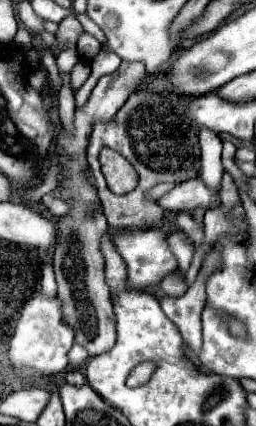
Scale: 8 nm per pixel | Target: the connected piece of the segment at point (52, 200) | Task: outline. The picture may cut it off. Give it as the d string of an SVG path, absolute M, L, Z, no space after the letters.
M46 194L46 196L42 198L42 202L44 202L44 206L46 206L54 216L66 216L66 214L70 214L68 202L62 200L62 198L56 196L56 194Z

